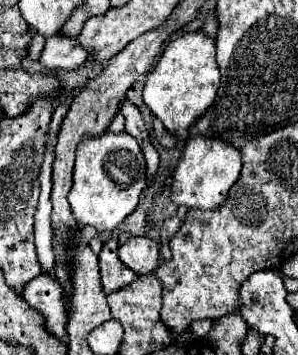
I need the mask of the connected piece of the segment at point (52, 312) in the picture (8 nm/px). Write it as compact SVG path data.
M47 273L35 277L21 289L23 299L33 309L39 309L39 313L45 319L45 329L55 337L65 335L65 321L67 321L67 311L61 293L63 293L61 285Z

